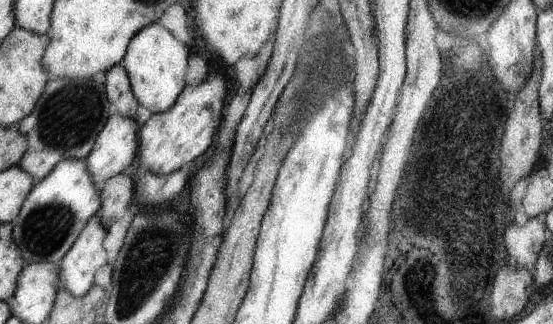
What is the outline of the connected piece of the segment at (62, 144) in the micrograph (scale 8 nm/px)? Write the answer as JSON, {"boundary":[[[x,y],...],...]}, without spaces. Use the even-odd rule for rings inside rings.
{"boundary":[[[54,77],[47,82],[46,89],[44,89],[42,96],[39,98],[35,109],[20,121],[20,130],[27,138],[29,147],[19,165],[25,171],[28,171],[28,174],[31,174],[36,182],[40,182],[52,172],[52,169],[60,161],[85,159],[91,153],[91,150],[95,148],[96,139],[107,121],[116,113],[118,113],[117,106],[112,104],[107,97],[104,83],[96,82],[93,78]]]}

